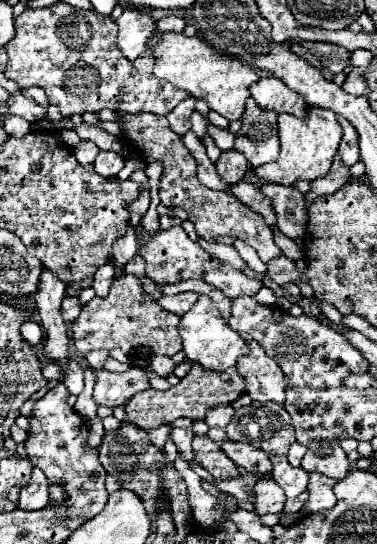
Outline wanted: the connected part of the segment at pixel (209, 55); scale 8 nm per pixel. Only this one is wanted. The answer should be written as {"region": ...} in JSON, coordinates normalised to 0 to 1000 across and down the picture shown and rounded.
{"region":[[[430,61],[403,97],[414,105],[408,138],[419,145],[493,164],[520,182],[541,182],[573,208],[594,211],[605,222],[631,222],[642,215],[647,186],[663,178],[658,160],[690,149],[690,138],[663,119],[573,94],[531,68],[493,68],[483,61]]]}

